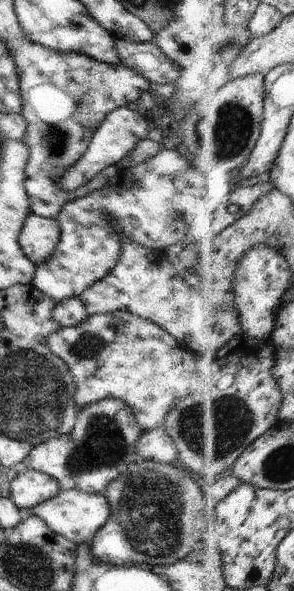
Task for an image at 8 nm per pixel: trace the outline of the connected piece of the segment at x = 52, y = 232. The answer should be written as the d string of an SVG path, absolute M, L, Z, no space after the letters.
M34 213L24 222L18 236L20 248L24 254L36 265L44 264L56 250L60 242L60 224L57 219L43 217Z

